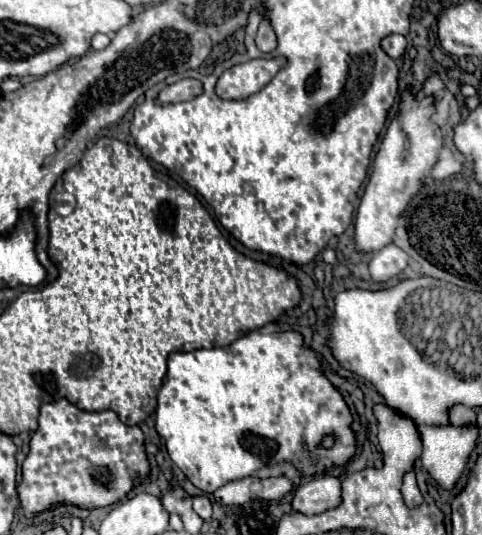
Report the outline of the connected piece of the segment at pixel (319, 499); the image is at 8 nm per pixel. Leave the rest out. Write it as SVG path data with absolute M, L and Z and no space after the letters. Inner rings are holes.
M320 475L296 489L292 507L304 515L318 515L342 503L342 485L338 477Z

